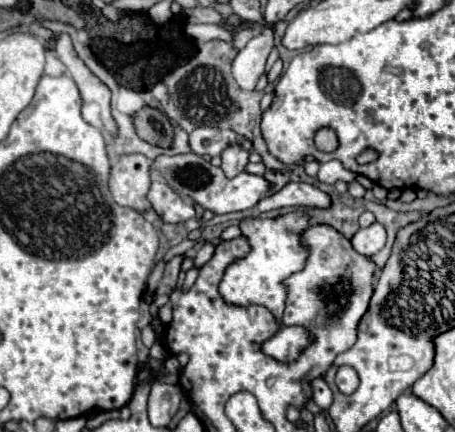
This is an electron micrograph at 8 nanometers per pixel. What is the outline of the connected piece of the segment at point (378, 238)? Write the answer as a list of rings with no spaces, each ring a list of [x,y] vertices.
[[[372,223],[366,229],[358,229],[352,235],[350,243],[352,243],[352,247],[360,255],[372,257],[372,255],[376,255],[384,247],[384,243],[386,243],[386,231],[384,231],[384,227],[380,223]]]

